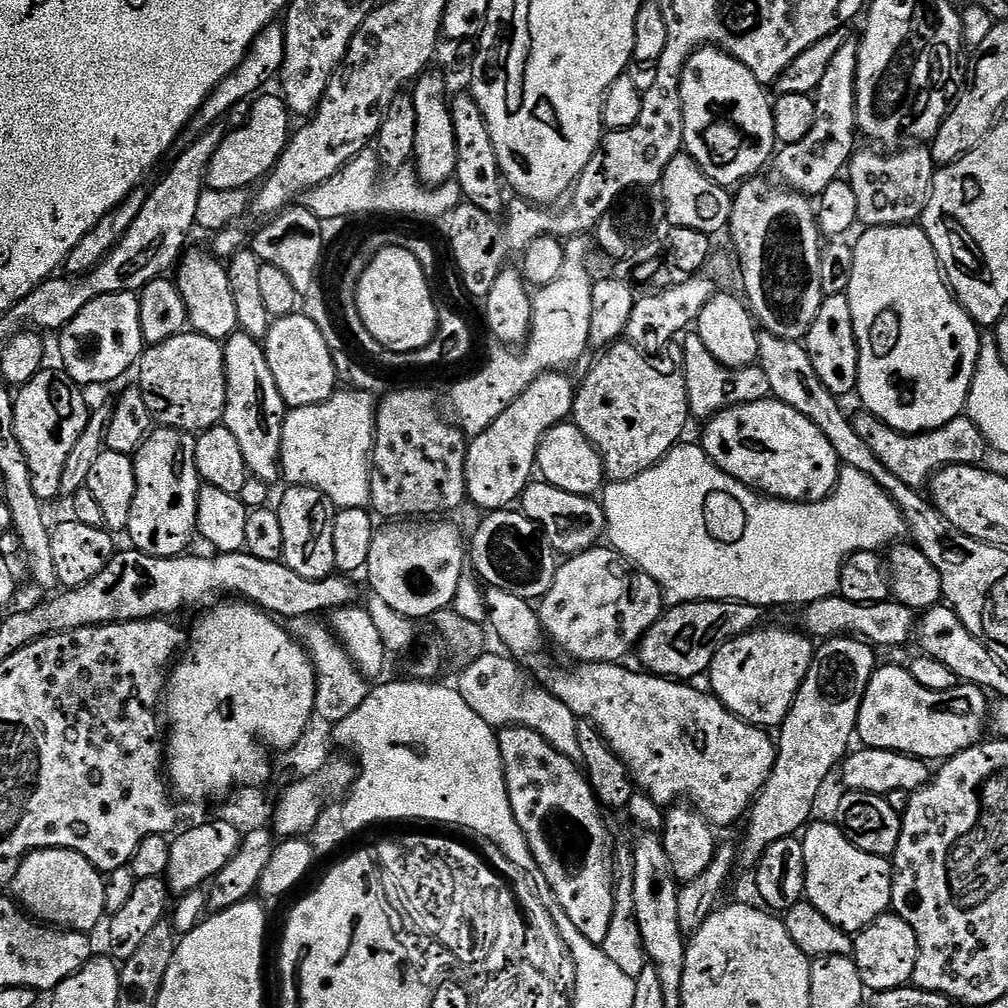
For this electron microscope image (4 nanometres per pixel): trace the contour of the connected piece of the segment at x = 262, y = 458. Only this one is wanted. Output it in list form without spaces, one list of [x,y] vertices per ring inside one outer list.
[[[237,330],[230,339],[223,341],[227,376],[227,404],[223,425],[234,434],[248,471],[269,486],[280,480],[280,452],[282,428],[288,407],[278,391],[270,362],[266,362],[263,343],[250,334]]]

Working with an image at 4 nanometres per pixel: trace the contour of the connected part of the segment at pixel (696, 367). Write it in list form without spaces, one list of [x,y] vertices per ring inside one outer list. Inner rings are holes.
[[[688,334],[683,337],[683,340],[684,367],[682,371],[688,395],[688,411],[695,419],[697,416],[700,422],[707,422],[722,410],[739,404],[753,404],[772,396],[770,381],[760,367],[727,368],[722,362],[718,362],[718,358],[714,358],[714,354],[710,354],[710,350],[706,350],[700,336]]]

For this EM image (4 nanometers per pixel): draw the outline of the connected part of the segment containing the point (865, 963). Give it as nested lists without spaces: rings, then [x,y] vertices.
[[[885,914],[855,933],[851,957],[869,993],[903,988],[912,984],[914,966],[918,966],[918,938],[910,930],[910,922],[895,914]]]

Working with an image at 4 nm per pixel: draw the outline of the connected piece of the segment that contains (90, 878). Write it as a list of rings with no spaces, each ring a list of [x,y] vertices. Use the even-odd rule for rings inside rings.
[[[47,848],[31,852],[18,866],[18,874],[12,880],[10,892],[25,913],[31,914],[45,925],[92,934],[105,919],[105,877],[82,854],[74,850]]]

